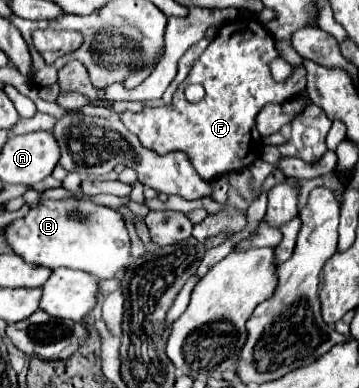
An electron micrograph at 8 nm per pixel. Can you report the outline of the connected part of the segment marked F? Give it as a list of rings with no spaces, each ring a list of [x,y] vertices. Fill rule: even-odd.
[[[257,18],[229,22],[195,60],[189,76],[173,94],[171,104],[161,108],[145,108],[139,114],[125,110],[119,120],[127,126],[127,130],[137,134],[145,148],[151,148],[159,154],[167,154],[171,150],[187,152],[197,173],[207,180],[249,168],[257,158],[261,158],[263,150],[263,142],[255,128],[257,112],[265,104],[283,104],[305,90],[307,72],[303,66],[293,66],[293,72],[285,82],[273,80],[269,64],[275,58],[279,58],[275,40]],[[191,82],[201,82],[207,92],[199,104],[189,104],[183,96],[183,90]]]

